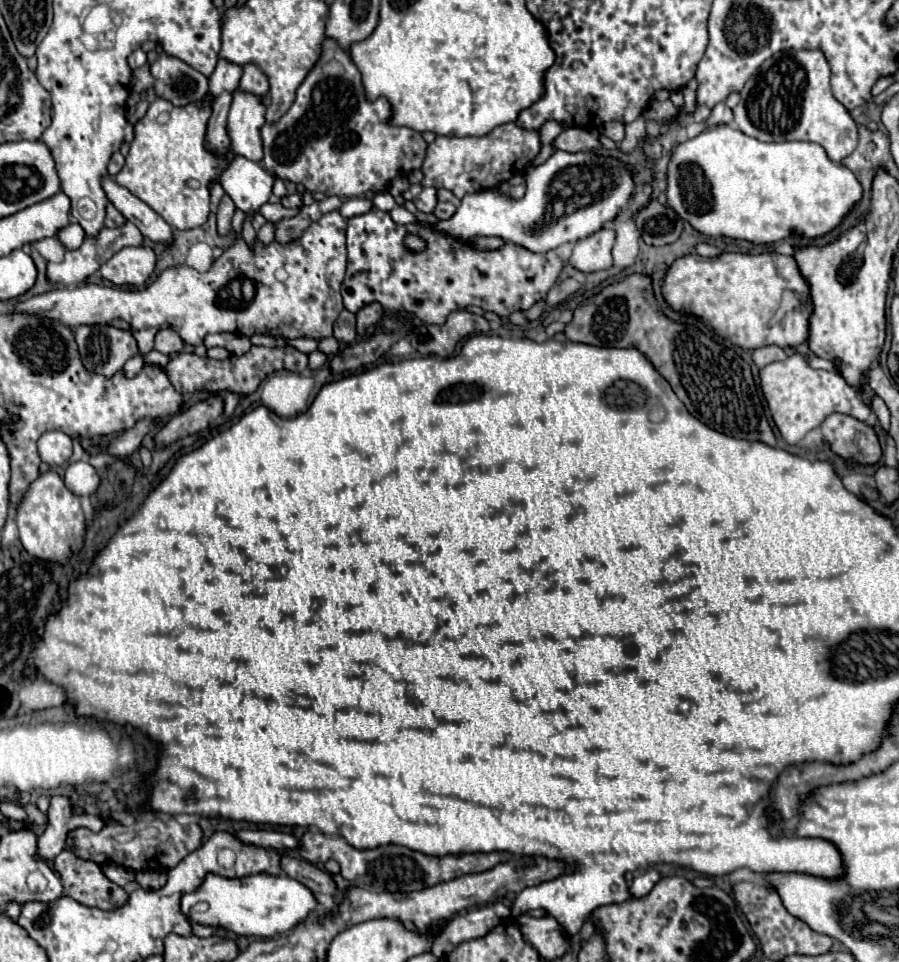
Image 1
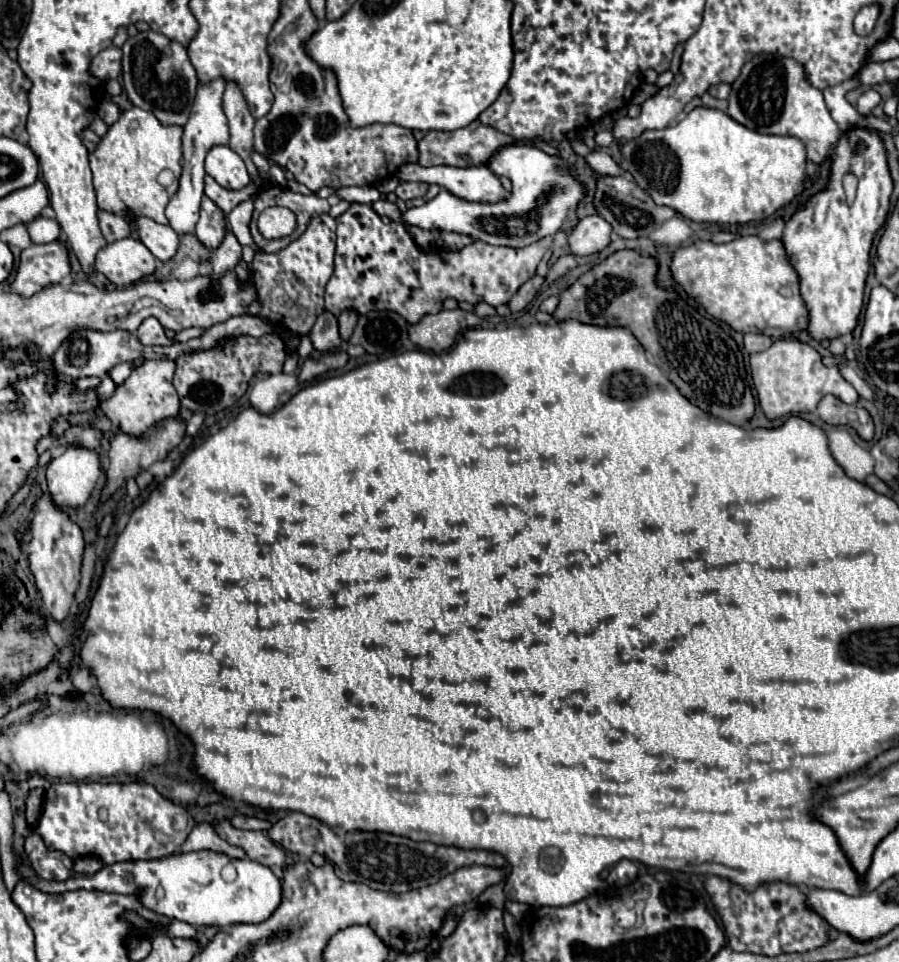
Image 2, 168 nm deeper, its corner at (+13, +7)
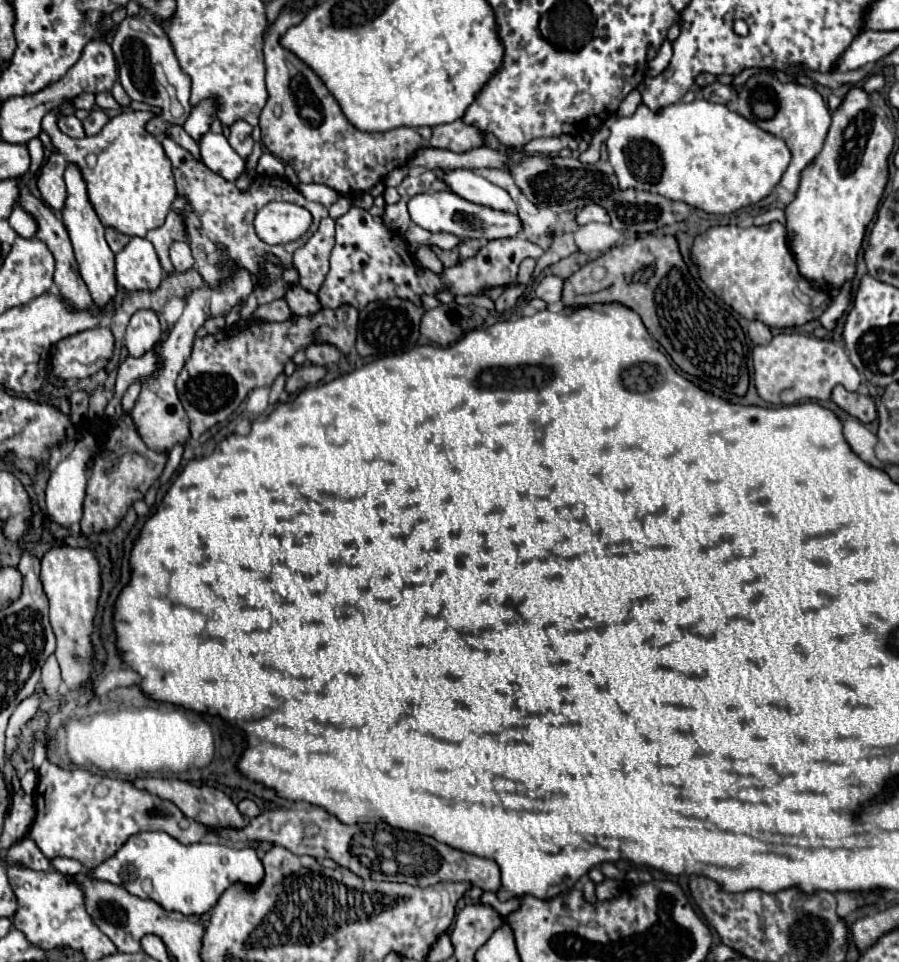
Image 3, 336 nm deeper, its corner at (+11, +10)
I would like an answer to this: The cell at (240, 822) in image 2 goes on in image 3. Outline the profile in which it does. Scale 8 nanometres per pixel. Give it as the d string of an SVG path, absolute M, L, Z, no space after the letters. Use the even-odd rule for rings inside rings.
M245 798L245 800L241 800L239 804L237 804L239 812L245 816L245 818L255 818L257 814L261 814L261 810L257 808L257 804L253 802L253 800L249 800L249 798Z

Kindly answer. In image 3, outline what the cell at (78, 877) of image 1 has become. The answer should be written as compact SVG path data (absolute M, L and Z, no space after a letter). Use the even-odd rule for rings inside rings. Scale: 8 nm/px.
M23 838L19 842L15 842L3 856L1 860L11 866L11 864L21 864L21 866L27 866L27 868L33 868L33 870L49 870L51 868L51 862L49 858L45 858L41 854L41 850L35 846L33 840L29 838Z

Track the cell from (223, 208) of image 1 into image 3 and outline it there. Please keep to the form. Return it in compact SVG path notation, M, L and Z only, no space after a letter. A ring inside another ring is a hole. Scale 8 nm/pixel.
M165 136L161 140L161 144L163 144L167 158L173 164L177 196L185 198L185 216L183 216L185 234L189 238L189 246L191 246L191 252L195 258L195 268L207 286L217 286L217 282L223 282L225 278L229 278L229 274L233 274L233 270L245 268L245 270L249 270L249 274L253 274L257 278L257 282L263 288L267 288L271 282L275 282L279 278L279 272L281 272L279 266L275 266L273 262L267 260L267 254L277 256L283 266L291 264L293 252L311 238L311 234L313 234L313 230L317 230L321 218L327 216L327 206L305 200L303 194L299 190L295 190L285 178L255 176L249 190L241 192L233 182L221 178L219 174L213 174L201 160L193 158L191 152L181 148L173 138ZM273 200L293 202L297 206L307 208L313 214L311 228L299 240L293 240L293 242L281 244L281 246L269 246L261 238L257 238L257 234L253 230L253 218L255 218L257 210L261 210L265 204L269 204Z

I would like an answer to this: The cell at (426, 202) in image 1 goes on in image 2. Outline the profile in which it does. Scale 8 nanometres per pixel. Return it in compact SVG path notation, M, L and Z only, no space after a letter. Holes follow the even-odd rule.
M403 183L405 189L405 199L413 199L417 195L425 195L427 193L427 183Z

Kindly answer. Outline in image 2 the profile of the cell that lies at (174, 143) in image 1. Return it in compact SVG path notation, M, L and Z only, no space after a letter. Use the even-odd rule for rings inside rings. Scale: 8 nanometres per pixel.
M139 107L123 111L119 121L109 127L107 135L97 145L97 151L89 155L99 209L117 215L123 215L125 209L131 209L133 215L145 215L161 225L167 225L165 207L177 193L177 185L163 187L159 185L157 175L163 169L171 169L175 175L181 173L181 135L183 127L163 125L153 113L147 113Z

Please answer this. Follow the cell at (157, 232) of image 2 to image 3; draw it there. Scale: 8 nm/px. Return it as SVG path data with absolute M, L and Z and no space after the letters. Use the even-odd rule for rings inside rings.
M173 242L169 254L171 254L171 262L173 262L177 272L185 272L185 270L191 270L195 266L187 242Z

